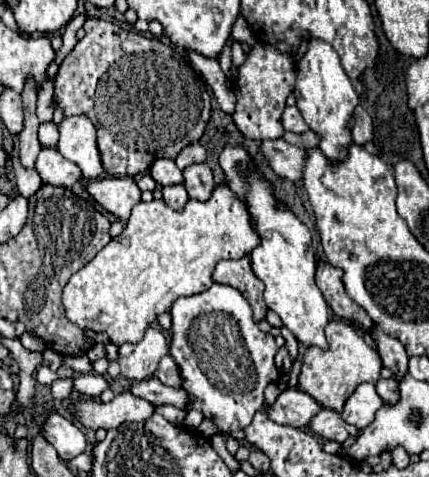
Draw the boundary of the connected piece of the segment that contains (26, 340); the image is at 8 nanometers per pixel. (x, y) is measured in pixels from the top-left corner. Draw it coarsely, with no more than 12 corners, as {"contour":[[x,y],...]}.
{"contour":[[24,332],[20,342],[28,352],[46,350],[36,334]]}

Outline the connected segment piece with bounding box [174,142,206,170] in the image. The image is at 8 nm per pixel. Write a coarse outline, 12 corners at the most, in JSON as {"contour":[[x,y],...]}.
{"contour":[[198,142],[188,144],[178,156],[176,166],[204,162],[206,150]]}

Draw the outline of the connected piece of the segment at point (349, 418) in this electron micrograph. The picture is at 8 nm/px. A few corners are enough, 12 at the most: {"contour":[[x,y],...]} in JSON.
{"contour":[[360,384],[340,412],[342,420],[366,428],[382,406],[374,384]]}

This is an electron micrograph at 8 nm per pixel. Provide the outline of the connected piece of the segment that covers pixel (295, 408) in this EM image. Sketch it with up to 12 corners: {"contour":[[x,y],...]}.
{"contour":[[288,388],[268,410],[276,424],[306,430],[322,406]]}

